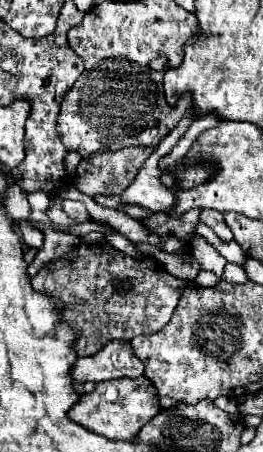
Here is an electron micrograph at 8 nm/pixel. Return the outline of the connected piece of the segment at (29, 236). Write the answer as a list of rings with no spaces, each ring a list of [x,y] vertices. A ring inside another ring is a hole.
[[[19,220],[19,226],[21,226],[21,234],[23,234],[23,242],[29,246],[29,248],[35,248],[35,246],[41,246],[41,240],[43,240],[43,234],[37,232],[35,234],[35,228],[31,228],[25,220]]]

